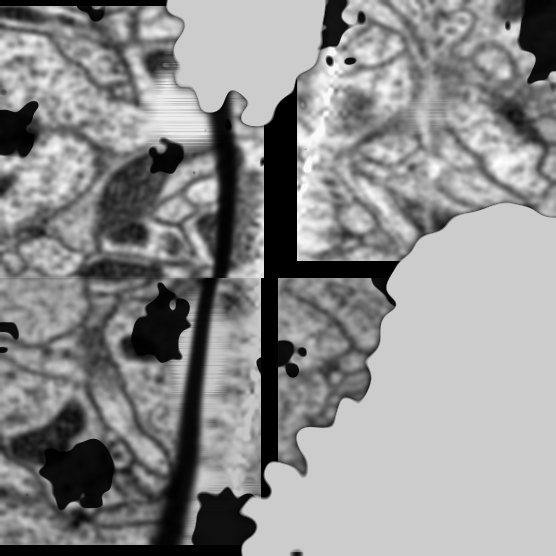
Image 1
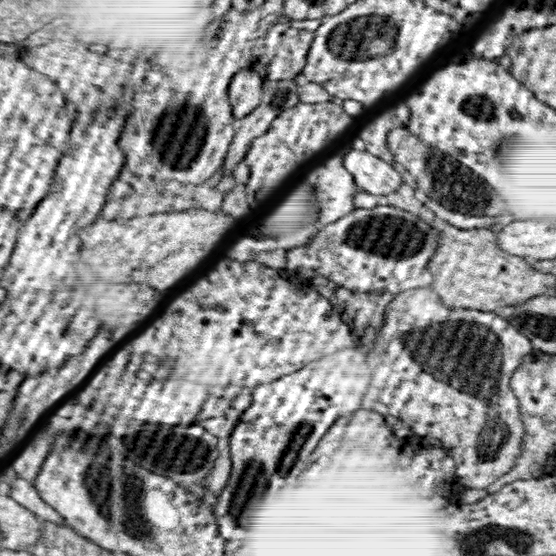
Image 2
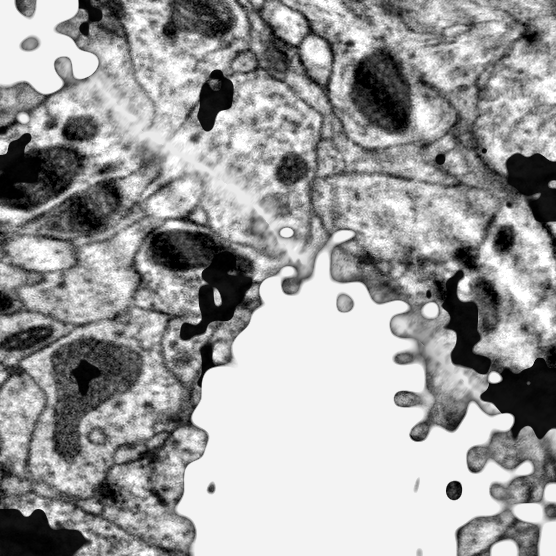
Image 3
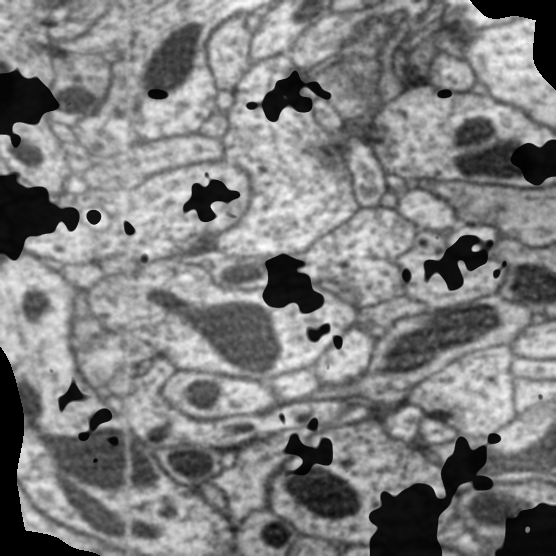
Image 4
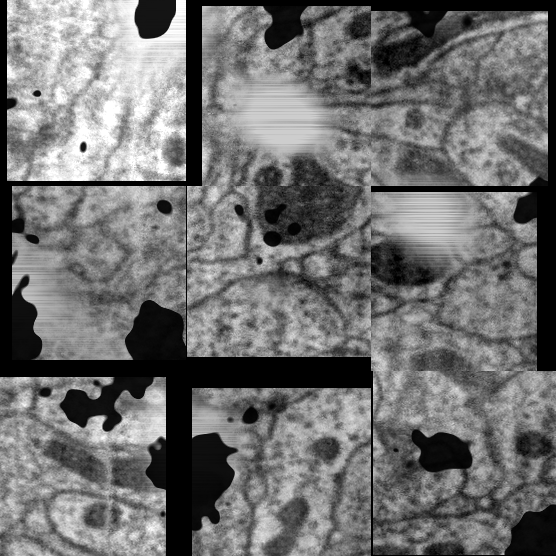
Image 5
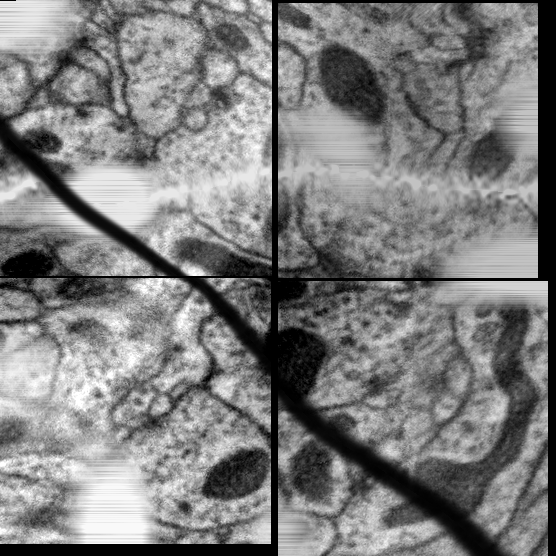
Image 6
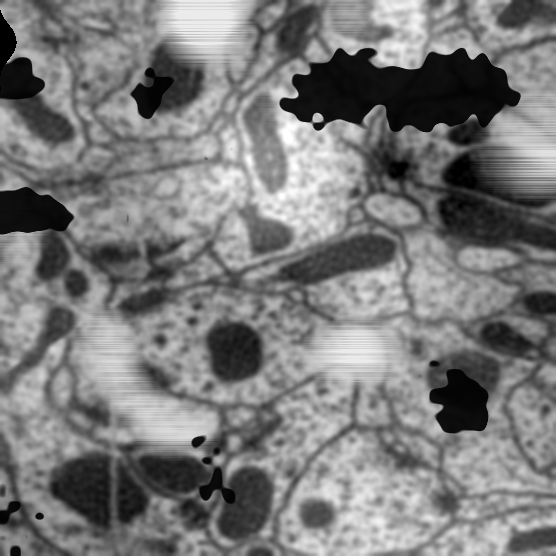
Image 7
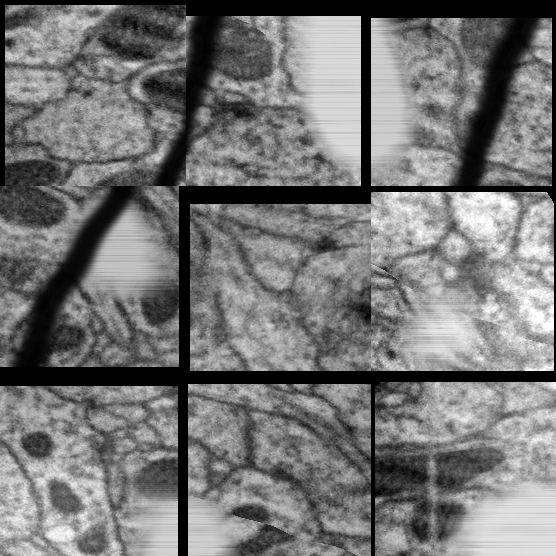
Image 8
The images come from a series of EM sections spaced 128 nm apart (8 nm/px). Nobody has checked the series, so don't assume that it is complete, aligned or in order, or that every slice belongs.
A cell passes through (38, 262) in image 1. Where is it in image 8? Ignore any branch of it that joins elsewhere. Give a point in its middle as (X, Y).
(116, 70)

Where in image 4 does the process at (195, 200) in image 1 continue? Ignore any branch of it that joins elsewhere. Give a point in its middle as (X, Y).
(425, 210)

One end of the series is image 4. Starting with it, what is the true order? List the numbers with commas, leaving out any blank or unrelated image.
4, 6, 7, 3, 2, 8, 5, 1

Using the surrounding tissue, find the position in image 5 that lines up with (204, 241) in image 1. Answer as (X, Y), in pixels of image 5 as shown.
(358, 209)

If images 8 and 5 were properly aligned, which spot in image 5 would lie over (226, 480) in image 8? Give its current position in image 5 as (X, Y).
(516, 102)

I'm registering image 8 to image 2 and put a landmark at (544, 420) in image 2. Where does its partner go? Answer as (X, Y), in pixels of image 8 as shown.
(418, 93)

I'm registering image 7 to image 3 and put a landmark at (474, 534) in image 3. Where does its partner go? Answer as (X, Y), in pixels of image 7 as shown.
(78, 538)

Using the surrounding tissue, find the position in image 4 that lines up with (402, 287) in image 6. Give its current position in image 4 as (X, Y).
(143, 269)

